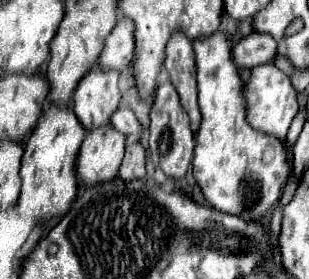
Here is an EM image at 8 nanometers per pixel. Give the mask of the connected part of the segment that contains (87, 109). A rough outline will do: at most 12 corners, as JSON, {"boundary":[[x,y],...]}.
{"boundary":[[93,72],[73,92],[87,130],[109,122],[119,100],[119,72]]}

